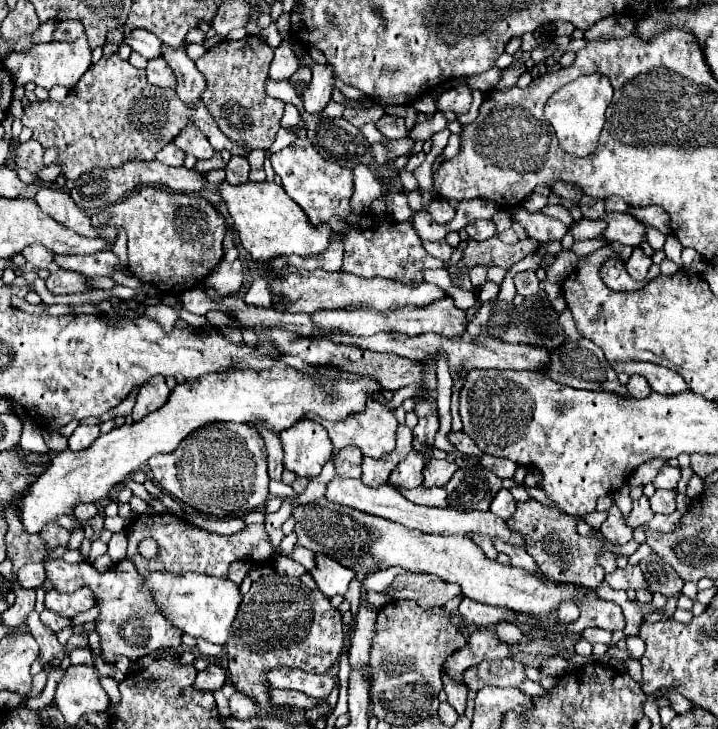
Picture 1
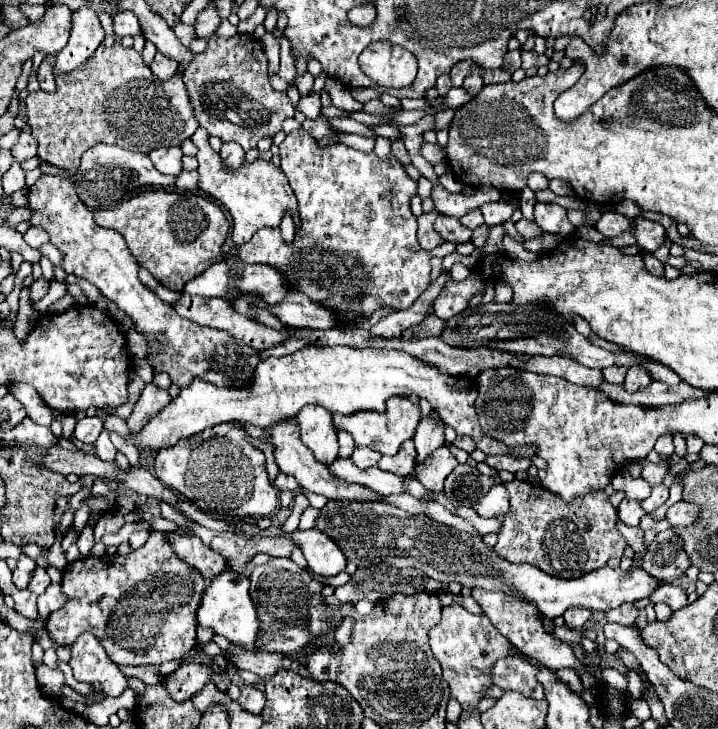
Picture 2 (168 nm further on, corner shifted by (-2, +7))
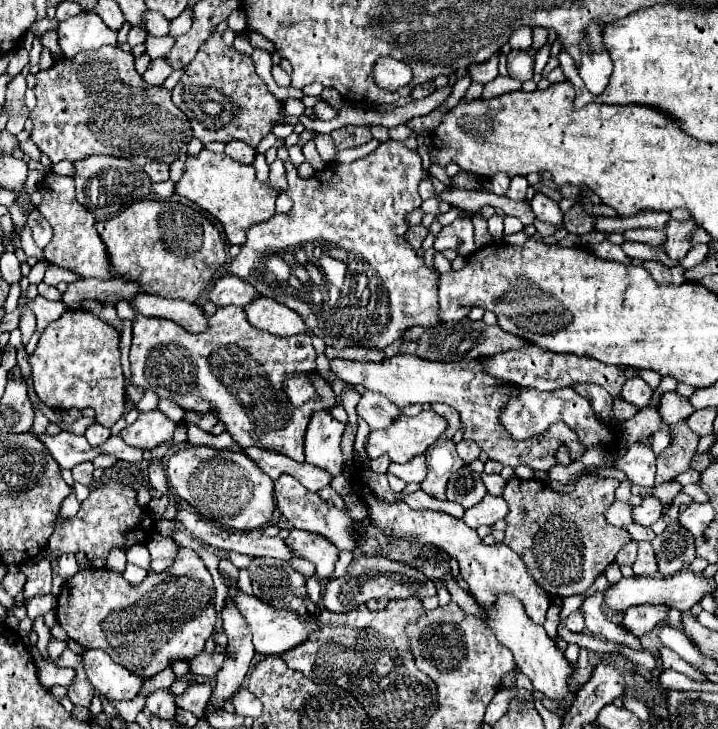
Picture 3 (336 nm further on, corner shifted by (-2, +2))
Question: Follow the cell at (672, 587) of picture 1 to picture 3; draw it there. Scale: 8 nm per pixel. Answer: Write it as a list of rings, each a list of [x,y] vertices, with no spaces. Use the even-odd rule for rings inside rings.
[[[679,523],[669,525],[661,535],[653,541],[653,549],[659,563],[661,575],[673,575],[681,569],[687,569],[695,559],[695,545],[693,535],[685,531]]]

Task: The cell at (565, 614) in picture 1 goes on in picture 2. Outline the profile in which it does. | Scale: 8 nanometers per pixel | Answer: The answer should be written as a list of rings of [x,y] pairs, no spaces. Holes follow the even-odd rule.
[[[569,608],[563,618],[565,618],[565,624],[569,628],[581,628],[591,616],[591,610],[585,610],[585,608]]]

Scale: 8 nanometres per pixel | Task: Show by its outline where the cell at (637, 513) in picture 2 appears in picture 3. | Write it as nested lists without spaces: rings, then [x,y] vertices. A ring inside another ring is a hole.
[[[613,501],[613,505],[605,511],[605,519],[607,523],[615,525],[615,527],[623,527],[623,525],[629,525],[633,523],[633,517],[631,517],[631,503],[627,501]]]

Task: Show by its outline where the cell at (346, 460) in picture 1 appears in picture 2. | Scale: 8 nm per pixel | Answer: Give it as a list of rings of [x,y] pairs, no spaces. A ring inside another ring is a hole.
[[[357,446],[355,452],[353,452],[353,456],[351,456],[353,464],[355,464],[357,468],[361,468],[361,470],[365,470],[365,468],[369,468],[369,466],[377,466],[379,458],[381,458],[381,454],[377,454],[375,450],[363,448],[363,446]]]

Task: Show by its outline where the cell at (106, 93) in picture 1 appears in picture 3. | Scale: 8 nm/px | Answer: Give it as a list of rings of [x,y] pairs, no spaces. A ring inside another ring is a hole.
[[[55,31],[43,33],[41,43],[51,49],[55,63],[51,69],[37,73],[37,85],[33,89],[37,105],[29,117],[33,121],[31,139],[43,153],[47,153],[51,163],[59,163],[61,159],[77,161],[89,155],[115,155],[131,159],[137,165],[145,165],[147,161],[173,163],[175,159],[187,157],[187,145],[193,139],[189,119],[185,119],[183,111],[173,105],[165,87],[149,87],[141,79],[133,67],[131,53],[125,53],[119,47],[101,47],[97,51],[81,51],[73,59],[65,59],[61,57]]]

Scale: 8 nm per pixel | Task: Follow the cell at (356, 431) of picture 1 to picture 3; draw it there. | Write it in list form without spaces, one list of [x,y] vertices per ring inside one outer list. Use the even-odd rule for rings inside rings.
[[[433,409],[421,411],[417,417],[401,415],[401,419],[397,419],[397,423],[393,423],[393,427],[389,427],[389,431],[371,431],[369,433],[367,455],[369,455],[369,459],[387,455],[395,463],[407,463],[415,455],[425,453],[437,439],[441,439],[445,429],[447,429],[447,421],[441,415],[437,415]]]

